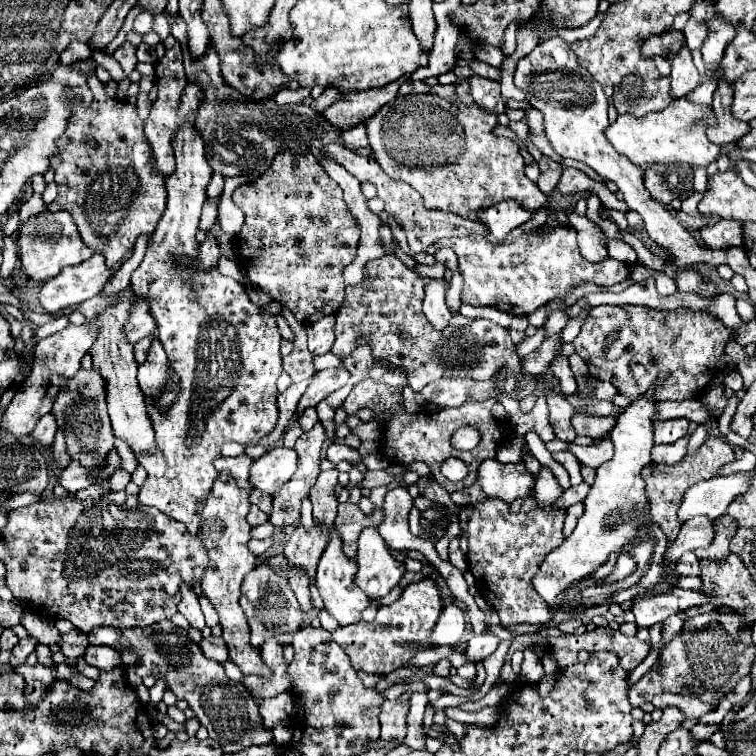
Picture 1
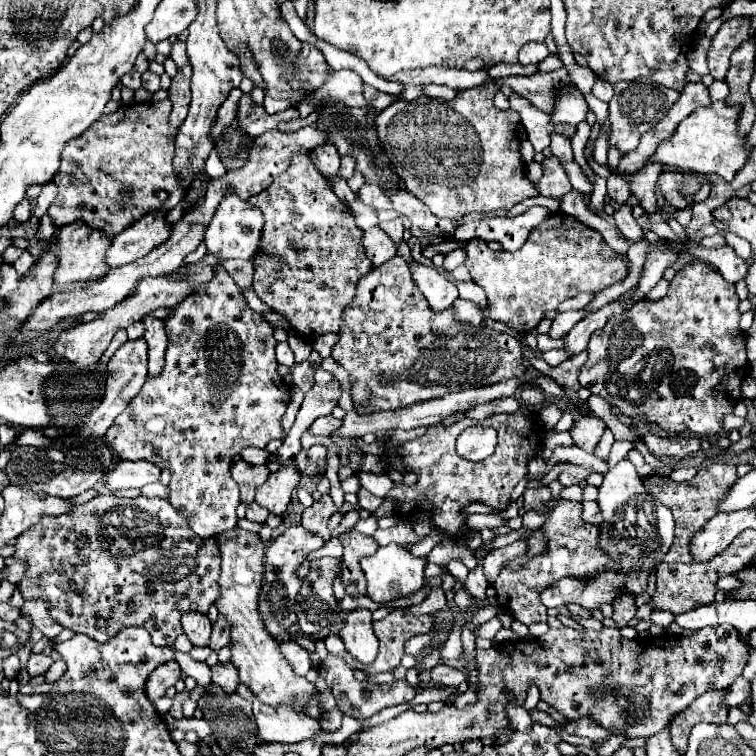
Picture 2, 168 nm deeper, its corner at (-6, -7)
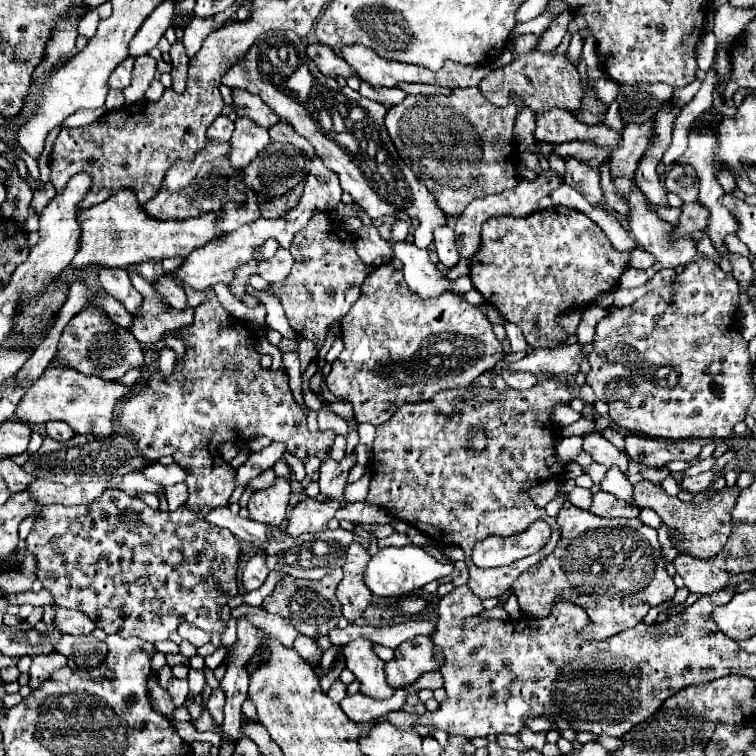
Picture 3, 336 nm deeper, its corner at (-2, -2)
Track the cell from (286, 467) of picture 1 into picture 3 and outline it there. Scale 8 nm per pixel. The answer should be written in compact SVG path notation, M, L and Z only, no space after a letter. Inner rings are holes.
M275 477L275 483L263 491L255 491L249 499L249 515L259 523L281 525L287 515L291 485L287 477Z

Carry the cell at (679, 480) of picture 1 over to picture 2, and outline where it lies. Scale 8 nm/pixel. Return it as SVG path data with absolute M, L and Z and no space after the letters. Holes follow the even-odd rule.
M709 462L695 474L695 478L691 482L681 482L681 484L669 480L667 476L647 476L647 480L657 480L657 484L653 484L649 488L649 492L673 512L673 520L675 520L673 546L669 548L669 552L665 554L663 560L665 562L693 562L691 548L689 548L691 538L719 512L719 502L723 500L727 490L737 482L735 464L731 464L731 462Z

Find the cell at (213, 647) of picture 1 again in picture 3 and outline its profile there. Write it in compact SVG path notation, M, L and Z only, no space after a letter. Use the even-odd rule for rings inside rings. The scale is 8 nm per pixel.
M217 687L217 689L213 689L213 693L211 693L209 701L207 701L207 709L209 709L209 713L213 715L213 719L219 725L223 721L223 705L225 705L225 695L223 695L223 689Z

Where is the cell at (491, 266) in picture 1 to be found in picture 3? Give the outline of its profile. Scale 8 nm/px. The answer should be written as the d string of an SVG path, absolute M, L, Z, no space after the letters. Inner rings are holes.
M559 205L521 219L491 217L489 221L485 221L481 229L481 247L469 259L469 277L475 289L483 295L483 299L495 305L507 321L515 323L523 331L529 345L537 349L557 347L559 341L565 341L567 333L555 323L555 317L569 307L579 307L593 301L599 293L613 291L627 265L629 251L617 251L603 233L603 229L581 211Z

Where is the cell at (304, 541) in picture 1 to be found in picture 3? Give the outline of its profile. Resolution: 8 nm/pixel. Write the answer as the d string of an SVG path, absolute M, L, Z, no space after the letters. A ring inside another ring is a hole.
M327 449L327 459L321 465L321 475L319 475L319 487L321 487L321 495L327 497L327 501L339 501L341 507L345 507L345 485L347 485L347 473L349 469L357 463L355 455L347 455L341 461L335 461L329 457Z

